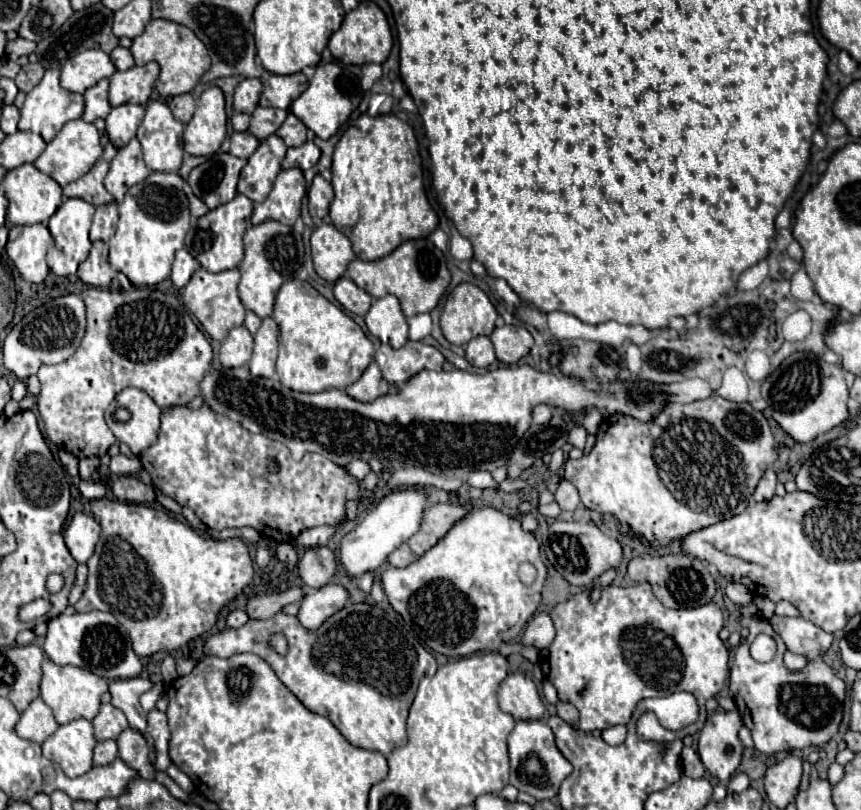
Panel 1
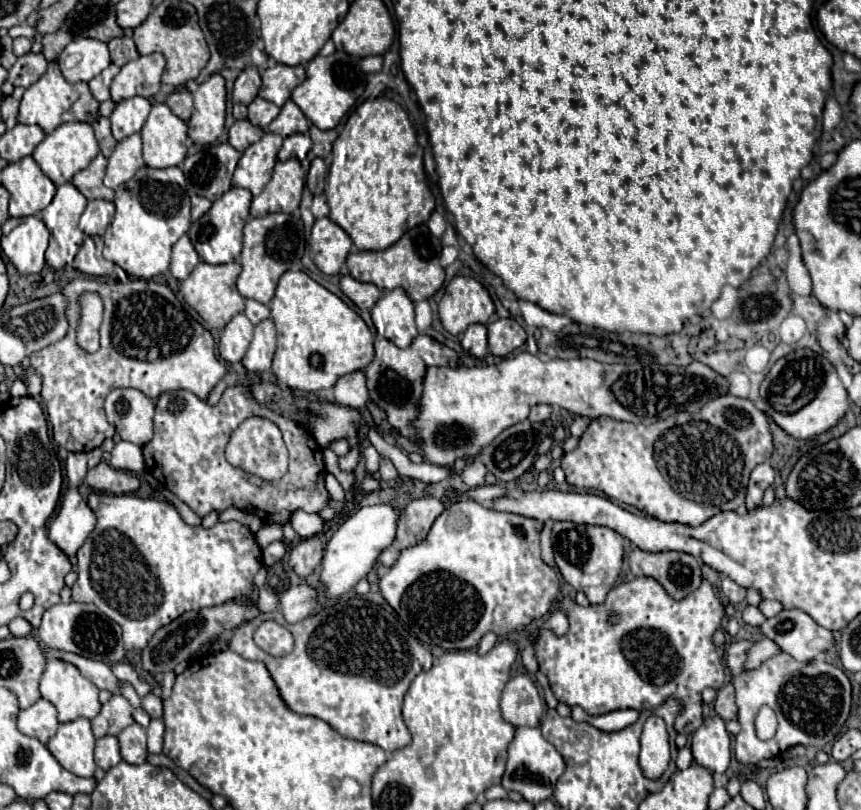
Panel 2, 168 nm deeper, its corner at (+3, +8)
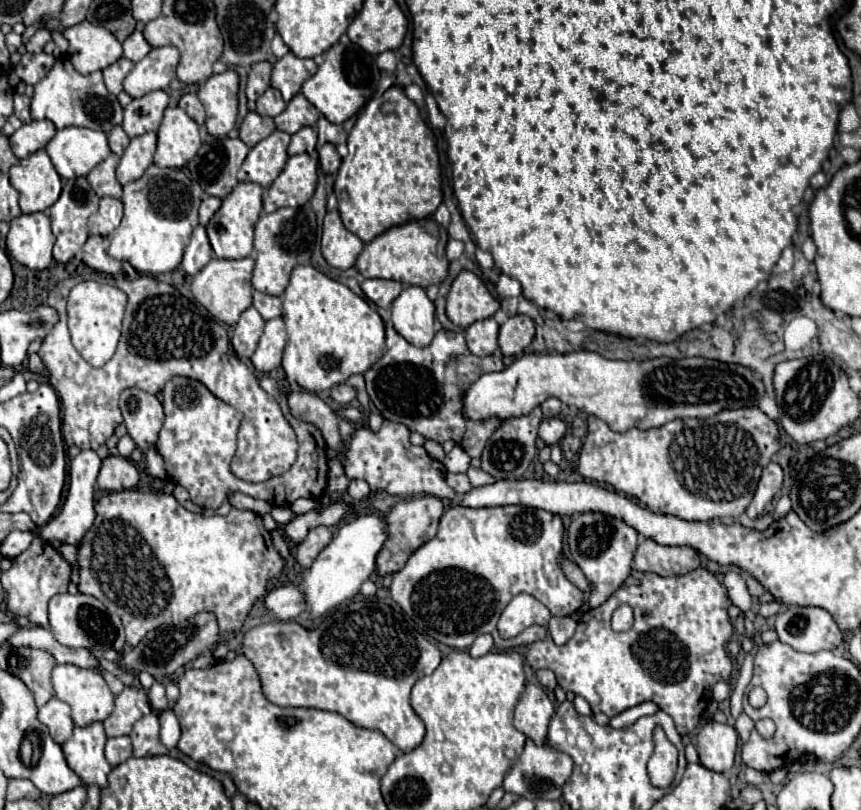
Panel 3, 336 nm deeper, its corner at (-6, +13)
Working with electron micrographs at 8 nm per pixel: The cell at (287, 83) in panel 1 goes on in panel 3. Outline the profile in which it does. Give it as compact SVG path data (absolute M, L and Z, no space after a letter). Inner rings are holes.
M291 51L273 65L271 85L277 87L285 101L291 101L293 95L301 91L301 85L307 77L315 74L318 66L314 59L301 59Z

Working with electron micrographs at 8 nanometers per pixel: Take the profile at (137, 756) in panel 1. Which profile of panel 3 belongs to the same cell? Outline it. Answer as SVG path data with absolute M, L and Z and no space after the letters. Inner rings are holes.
M155 711L141 717L133 725L129 737L133 741L135 757L153 757L153 755L169 753L169 749L159 741L159 715Z

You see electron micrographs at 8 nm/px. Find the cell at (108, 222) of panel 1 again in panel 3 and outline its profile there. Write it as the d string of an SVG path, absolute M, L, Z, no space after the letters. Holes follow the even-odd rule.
M103 197L99 211L88 222L89 237L111 237L123 217L123 203L115 197Z

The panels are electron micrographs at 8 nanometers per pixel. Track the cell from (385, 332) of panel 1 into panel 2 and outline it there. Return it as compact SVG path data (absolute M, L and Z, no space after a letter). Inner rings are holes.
M402 288L384 292L380 296L372 308L372 322L378 334L398 348L406 348L418 336L414 324L414 302Z

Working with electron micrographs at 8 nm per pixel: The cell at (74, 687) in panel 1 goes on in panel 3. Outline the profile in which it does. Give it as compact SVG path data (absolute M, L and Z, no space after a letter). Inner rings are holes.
M57 665L53 669L51 679L53 679L55 697L65 701L71 707L71 717L77 727L87 727L95 721L105 721L111 715L115 695L109 691L105 679L99 673L95 673L91 669L81 669L75 665Z

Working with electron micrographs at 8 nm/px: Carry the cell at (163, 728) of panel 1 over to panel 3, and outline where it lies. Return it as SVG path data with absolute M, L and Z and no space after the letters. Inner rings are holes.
M153 683L153 687L147 691L149 703L155 711L163 711L167 707L167 697L165 697L165 687L161 683Z

